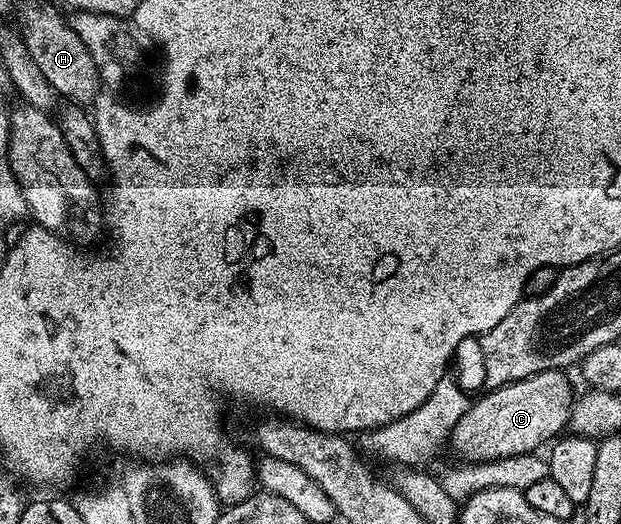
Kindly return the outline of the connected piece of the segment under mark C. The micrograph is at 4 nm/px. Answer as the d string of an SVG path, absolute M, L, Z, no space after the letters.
M564 370L544 371L523 381L486 390L482 399L474 398L470 402L455 425L451 447L469 463L490 463L516 455L531 455L541 449L537 447L544 448L566 430L569 414L573 411L575 394L565 375L568 374Z

